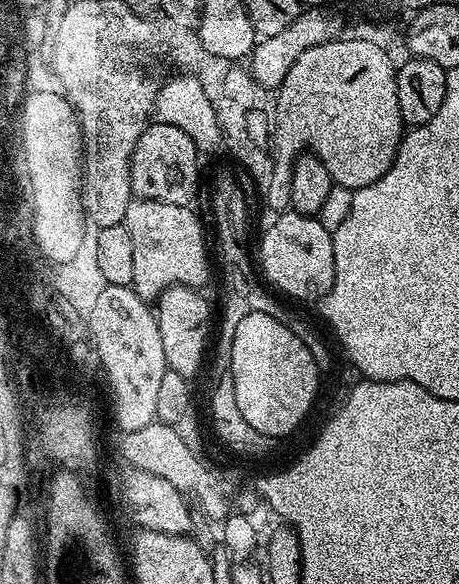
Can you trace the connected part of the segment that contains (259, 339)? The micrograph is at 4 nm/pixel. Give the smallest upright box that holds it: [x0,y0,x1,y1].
[229,317,321,439]

